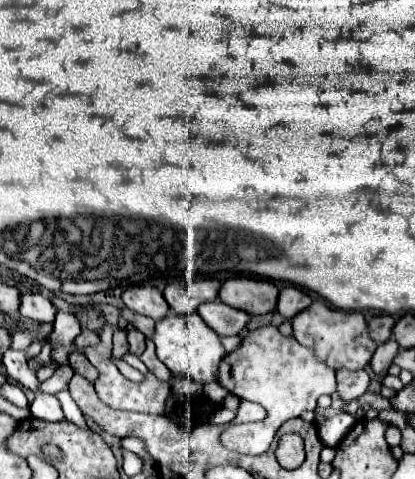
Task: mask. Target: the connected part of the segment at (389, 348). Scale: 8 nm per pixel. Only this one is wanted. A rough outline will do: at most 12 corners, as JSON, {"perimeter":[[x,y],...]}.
{"perimeter":[[393,338],[377,346],[373,372],[387,376],[393,358],[399,352],[399,344]]}

